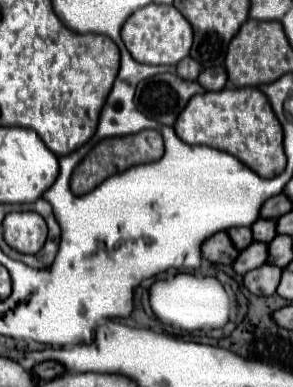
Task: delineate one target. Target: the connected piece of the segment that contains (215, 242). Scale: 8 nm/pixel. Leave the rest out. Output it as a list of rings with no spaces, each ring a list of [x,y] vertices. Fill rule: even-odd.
[[[226,231],[222,233],[216,233],[214,237],[210,237],[204,247],[202,247],[202,255],[206,261],[210,263],[220,263],[220,265],[232,265],[240,251],[234,247],[230,235]]]

